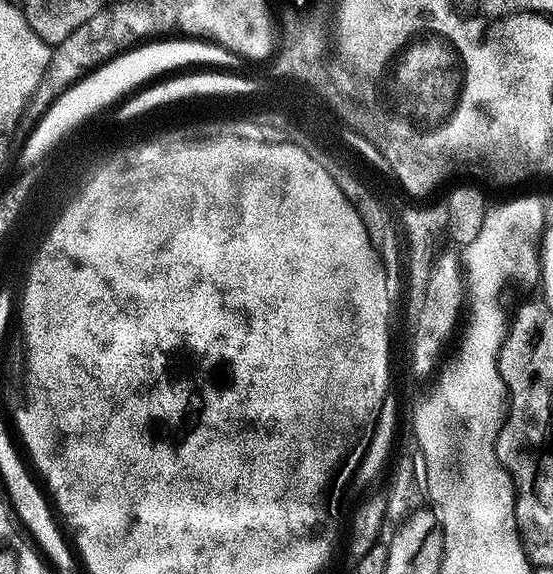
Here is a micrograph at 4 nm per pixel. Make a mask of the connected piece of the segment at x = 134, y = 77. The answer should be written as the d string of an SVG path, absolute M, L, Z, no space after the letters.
M194 37L159 38L136 45L129 51L122 52L109 62L95 68L90 74L83 76L69 90L65 90L60 98L54 100L52 106L49 106L49 110L34 125L23 141L18 156L20 155L22 165L27 168L44 160L74 130L88 123L101 112L114 107L124 96L148 85L151 79L157 76L187 66L191 67L185 69L200 66L219 70L237 70L242 67L242 64L242 57L233 54L227 48L211 41L197 40Z

